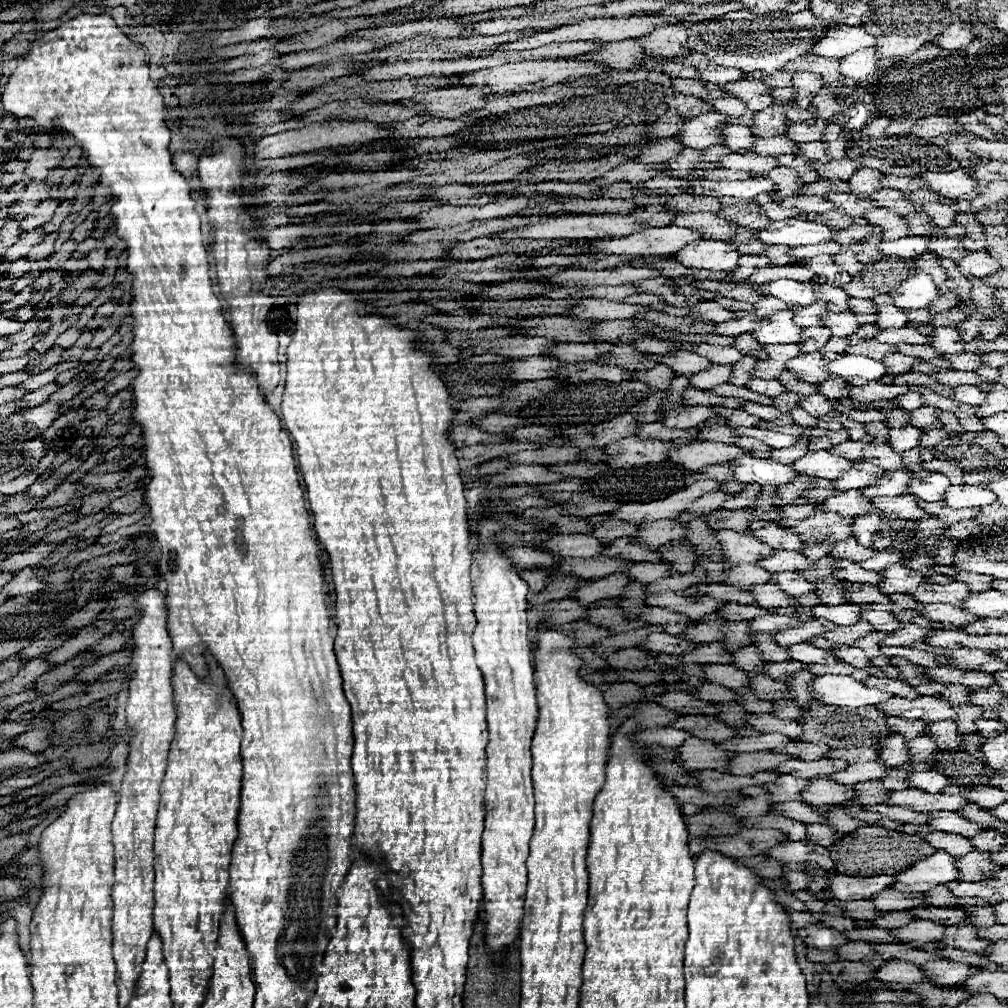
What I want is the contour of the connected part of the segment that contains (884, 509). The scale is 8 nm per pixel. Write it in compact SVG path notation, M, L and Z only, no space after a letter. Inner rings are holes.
M904 494L904 496L894 496L894 498L874 498L872 500L882 516L888 518L912 518L912 520L922 520L928 516L920 508L920 500L914 494Z

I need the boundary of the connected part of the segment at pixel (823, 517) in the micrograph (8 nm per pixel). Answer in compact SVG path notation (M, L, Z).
M818 510L810 518L798 522L792 530L800 534L800 538L806 544L820 544L820 542L838 542L850 538L852 526L854 526L852 516Z

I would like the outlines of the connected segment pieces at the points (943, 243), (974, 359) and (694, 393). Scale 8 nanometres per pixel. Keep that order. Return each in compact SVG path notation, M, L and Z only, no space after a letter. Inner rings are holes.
M932 238L928 250L938 254L940 258L952 258L956 262L968 254L968 250L956 238Z
M962 352L962 354L954 354L954 356L948 356L950 364L954 370L972 370L976 372L978 368L984 366L984 360L982 360L982 354L978 352Z
M688 388L684 392L684 404L686 406L730 406L730 398L718 396L712 390Z

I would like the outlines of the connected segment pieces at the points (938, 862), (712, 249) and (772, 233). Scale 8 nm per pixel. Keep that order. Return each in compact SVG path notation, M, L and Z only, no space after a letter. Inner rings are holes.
M938 850L932 856L920 860L916 866L898 874L894 888L902 892L928 892L938 884L948 884L960 878L960 870L956 868L958 858L948 854L946 850Z
M696 240L674 254L688 268L708 268L708 270L734 270L740 260L740 252L732 242L722 240Z
M790 218L782 222L772 222L766 230L760 230L758 238L764 244L784 244L784 246L802 246L802 244L820 244L834 240L838 228L830 228L820 222L806 218Z

